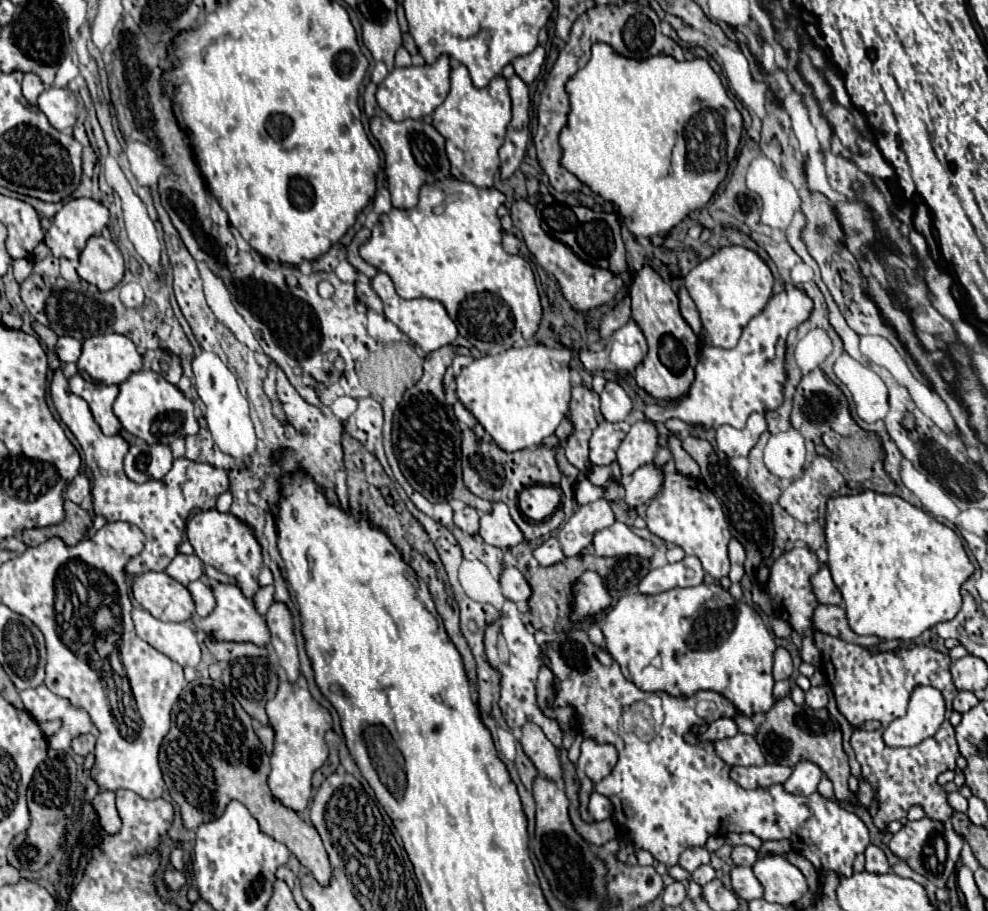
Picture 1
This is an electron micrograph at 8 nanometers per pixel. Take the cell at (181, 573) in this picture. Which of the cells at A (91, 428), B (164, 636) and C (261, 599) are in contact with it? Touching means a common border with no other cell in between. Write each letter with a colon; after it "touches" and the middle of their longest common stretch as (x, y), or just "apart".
A: touches (170, 561)
B: apart
C: apart

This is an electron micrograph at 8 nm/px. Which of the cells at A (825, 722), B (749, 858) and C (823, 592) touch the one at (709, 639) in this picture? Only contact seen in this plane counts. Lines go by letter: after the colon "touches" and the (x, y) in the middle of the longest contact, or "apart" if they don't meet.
A: touches (769, 708)
B: apart
C: apart

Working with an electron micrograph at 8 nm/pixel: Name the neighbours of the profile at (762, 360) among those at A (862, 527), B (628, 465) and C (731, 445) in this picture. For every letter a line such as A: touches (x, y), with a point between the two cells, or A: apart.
A: apart
B: touches (652, 421)
C: touches (745, 422)

